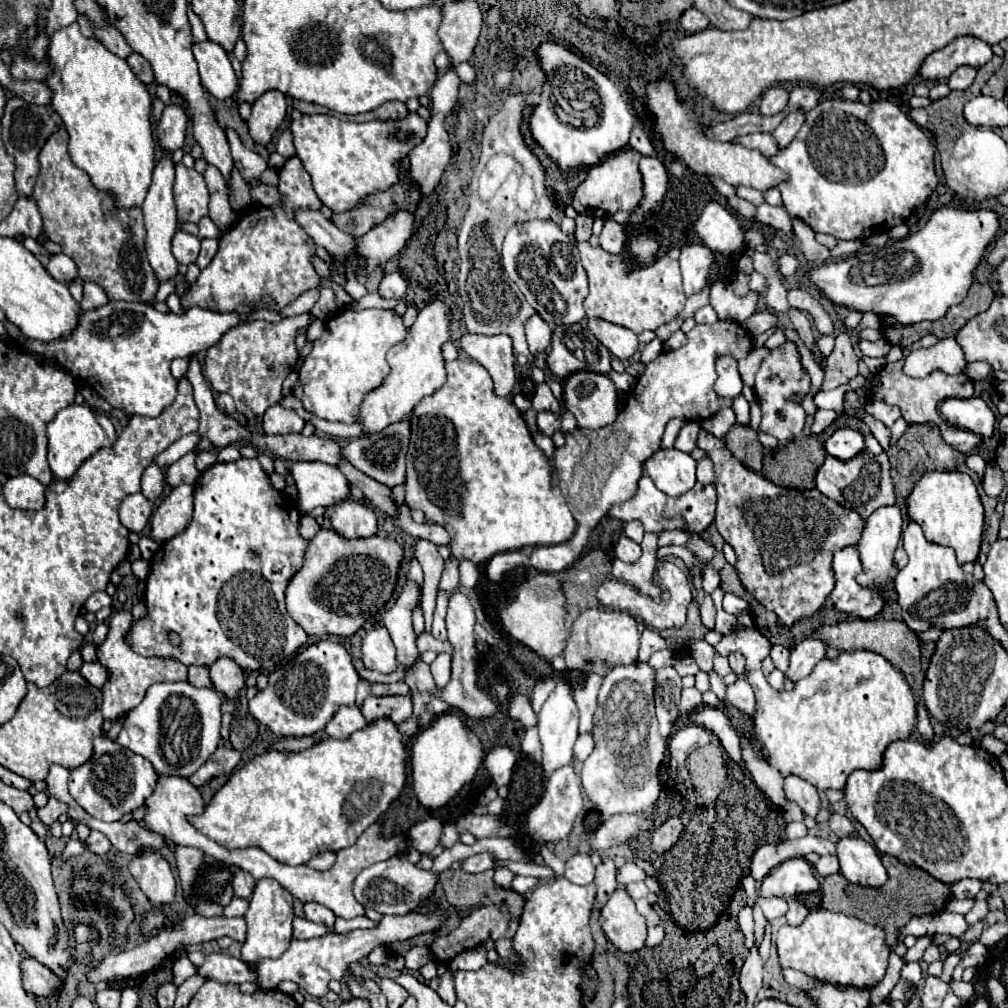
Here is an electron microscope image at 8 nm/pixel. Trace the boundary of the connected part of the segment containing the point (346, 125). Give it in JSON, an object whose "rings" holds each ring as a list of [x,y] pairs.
{"rings":[[[411,112],[399,120],[387,120],[387,122],[371,120],[371,122],[357,124],[357,122],[343,122],[327,114],[311,114],[311,116],[301,116],[299,120],[293,120],[291,134],[295,144],[295,156],[301,158],[305,172],[311,176],[317,198],[325,206],[329,206],[335,214],[341,214],[341,212],[349,212],[357,208],[359,204],[367,204],[371,196],[401,182],[401,172],[407,166],[407,156],[411,154],[413,146],[419,146],[423,142],[427,134],[427,120]]]}

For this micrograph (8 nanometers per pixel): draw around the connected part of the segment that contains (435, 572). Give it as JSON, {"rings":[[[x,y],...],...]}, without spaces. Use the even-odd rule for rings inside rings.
{"rings":[[[419,540],[415,546],[415,558],[419,560],[423,574],[425,574],[425,586],[421,596],[421,608],[425,614],[425,630],[431,632],[433,622],[433,610],[435,610],[435,596],[437,596],[437,584],[441,578],[441,572],[445,568],[445,560],[441,558],[437,546],[429,540]]]}

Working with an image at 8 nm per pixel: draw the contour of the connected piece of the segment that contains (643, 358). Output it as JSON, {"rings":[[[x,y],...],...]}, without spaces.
{"rings":[[[656,337],[649,344],[647,344],[641,351],[640,361],[647,365],[654,360],[662,351],[663,345],[661,341]]]}

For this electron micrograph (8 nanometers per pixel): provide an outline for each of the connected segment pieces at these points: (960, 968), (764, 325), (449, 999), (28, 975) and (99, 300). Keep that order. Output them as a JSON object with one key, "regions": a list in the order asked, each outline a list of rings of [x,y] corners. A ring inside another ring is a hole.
{"regions":[[[[981,942],[973,944],[973,946],[969,948],[969,952],[961,958],[961,962],[955,967],[952,978],[954,980],[961,980],[965,968],[967,968],[967,966],[979,966],[979,964],[983,964],[983,962],[985,962],[985,956],[987,956],[987,948],[985,948]]],[[[761,312],[759,316],[751,316],[745,324],[743,324],[743,328],[751,334],[751,336],[757,336],[757,334],[761,334],[761,332],[767,332],[767,330],[771,330],[775,326],[775,316],[773,314],[765,314],[765,312]]],[[[447,970],[443,976],[441,976],[441,984],[439,984],[439,996],[441,996],[441,1000],[443,1002],[447,1002],[447,1004],[455,1004],[455,990],[453,990],[453,970]]],[[[31,956],[21,958],[21,974],[23,974],[23,988],[27,994],[49,998],[61,988],[61,980]]],[[[83,282],[83,300],[81,300],[81,308],[83,310],[95,310],[105,306],[105,302],[109,302],[105,290],[101,290],[101,286],[97,286],[95,282]]]]}

